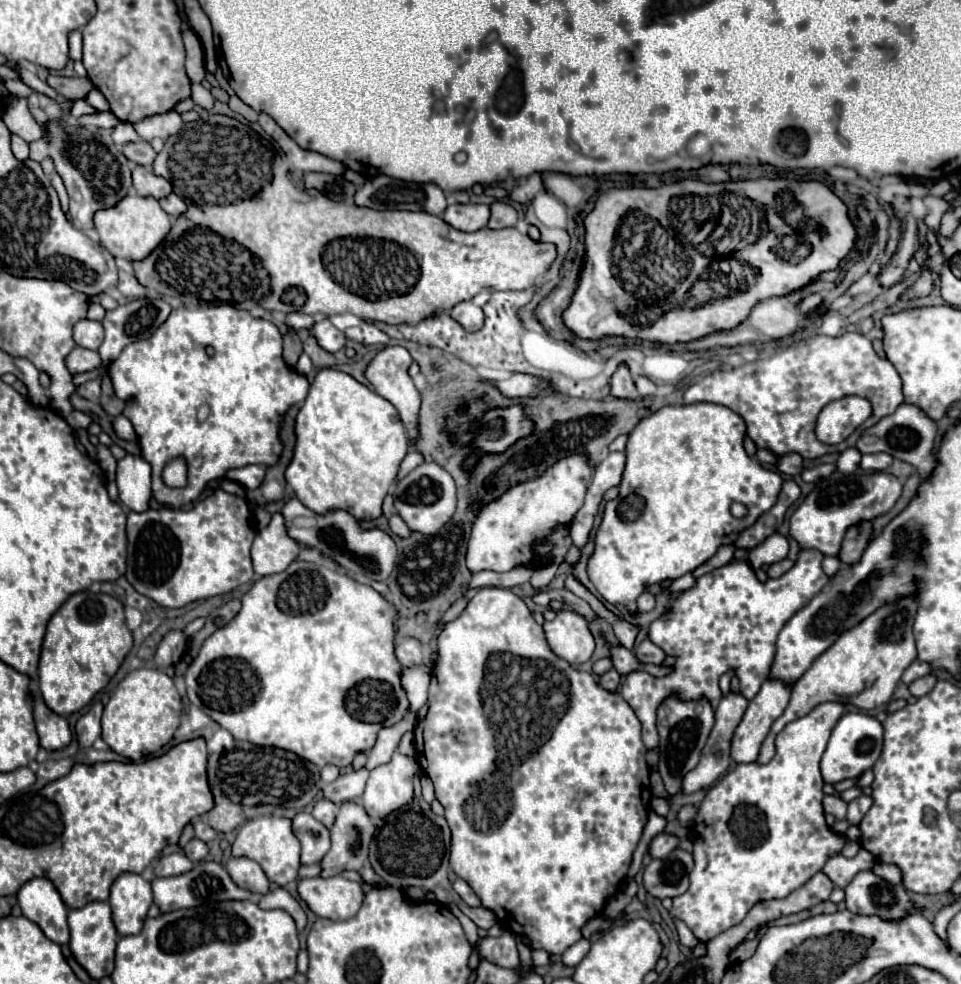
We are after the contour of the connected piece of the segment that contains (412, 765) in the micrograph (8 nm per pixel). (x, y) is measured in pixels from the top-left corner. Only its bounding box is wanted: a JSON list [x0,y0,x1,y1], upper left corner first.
[361,752,419,818]

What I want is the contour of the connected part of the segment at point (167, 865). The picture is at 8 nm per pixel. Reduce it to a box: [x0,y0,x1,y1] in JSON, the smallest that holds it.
[153,852,193,876]

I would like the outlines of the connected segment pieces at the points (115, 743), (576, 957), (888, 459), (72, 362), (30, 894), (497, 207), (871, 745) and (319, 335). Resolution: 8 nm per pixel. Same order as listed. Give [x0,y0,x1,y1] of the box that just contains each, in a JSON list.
[[101,668,181,762],[561,938,589,968],[861,452,893,472],[67,348,101,374],[17,878,69,944],[489,202,517,228],[821,712,883,784],[313,318,347,352]]

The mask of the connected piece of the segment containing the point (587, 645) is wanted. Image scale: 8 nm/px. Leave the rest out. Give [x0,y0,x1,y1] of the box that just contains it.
[543,610,595,664]

